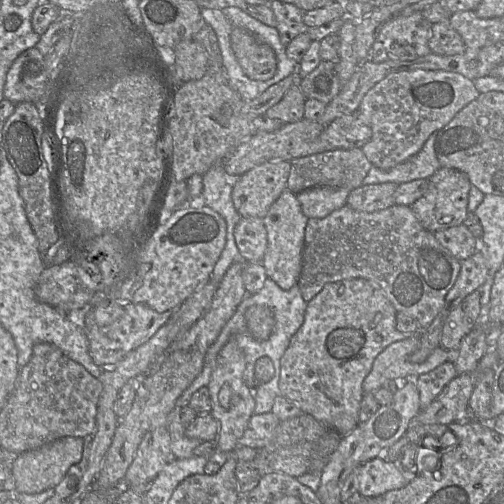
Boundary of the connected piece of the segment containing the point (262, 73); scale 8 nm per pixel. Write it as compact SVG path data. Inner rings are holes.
M233 27L230 43L239 65L249 79L267 81L275 75L277 59L269 45L239 27Z

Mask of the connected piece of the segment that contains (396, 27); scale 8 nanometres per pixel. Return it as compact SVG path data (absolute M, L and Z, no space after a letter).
M421 11L397 16L386 22L380 30L371 49L370 59L374 62L390 60L415 60L431 53L429 39L432 23L426 20Z

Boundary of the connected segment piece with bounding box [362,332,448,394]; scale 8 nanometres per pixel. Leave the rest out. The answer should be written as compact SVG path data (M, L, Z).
M420 332L388 345L374 360L369 374L365 377L362 390L374 393L389 380L413 380L448 360L448 351L437 347L422 363L412 363L409 356L419 345Z

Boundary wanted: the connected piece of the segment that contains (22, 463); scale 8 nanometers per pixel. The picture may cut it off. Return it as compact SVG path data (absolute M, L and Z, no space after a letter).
M63 437L19 454L10 468L15 481L15 492L37 494L47 489L54 489L62 481L69 468L81 460L83 449L84 438Z

